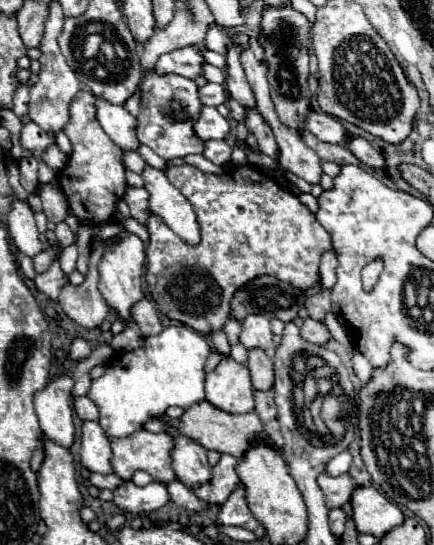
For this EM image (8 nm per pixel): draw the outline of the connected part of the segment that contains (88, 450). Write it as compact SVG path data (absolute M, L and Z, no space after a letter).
M84 422L82 426L82 446L80 446L80 464L88 472L112 474L112 448L98 422Z

